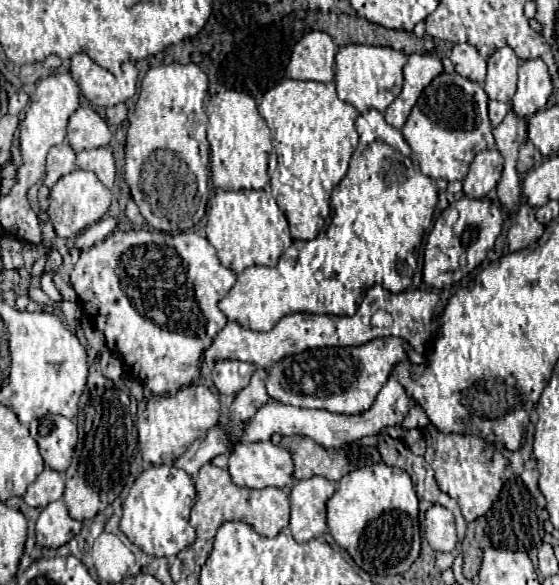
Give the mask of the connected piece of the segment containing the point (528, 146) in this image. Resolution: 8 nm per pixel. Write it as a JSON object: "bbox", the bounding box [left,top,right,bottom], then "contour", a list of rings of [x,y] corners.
{"bbox":[518,141,542,175],"contour":[[[526,141],[522,147],[520,147],[520,157],[518,157],[518,173],[524,175],[526,171],[530,171],[532,167],[536,167],[538,163],[542,163],[542,157],[540,153],[536,151],[536,147],[532,145],[532,141]]]}

